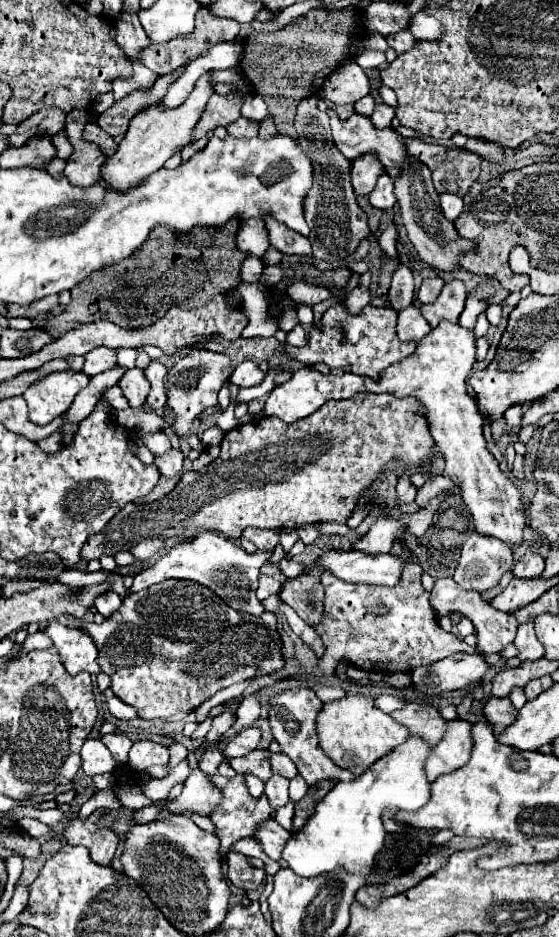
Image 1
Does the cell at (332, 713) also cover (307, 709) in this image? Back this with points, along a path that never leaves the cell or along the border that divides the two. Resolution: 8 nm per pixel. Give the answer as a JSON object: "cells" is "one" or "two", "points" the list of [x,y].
{"cells":"two","points":[[324,703],[321,712],[317,716],[316,723],[319,744],[325,751],[325,754],[337,766],[349,770],[356,777]]}

